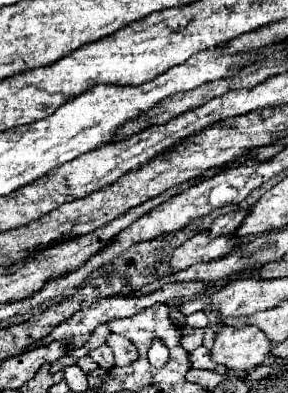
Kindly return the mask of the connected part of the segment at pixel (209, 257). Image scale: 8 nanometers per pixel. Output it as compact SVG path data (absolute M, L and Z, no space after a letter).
M208 231L196 233L192 239L188 239L184 245L180 245L174 251L170 265L174 271L180 271L180 269L188 269L194 263L214 261L218 257L226 257L226 253L230 253L238 243L240 243L240 237L236 235L210 239Z

